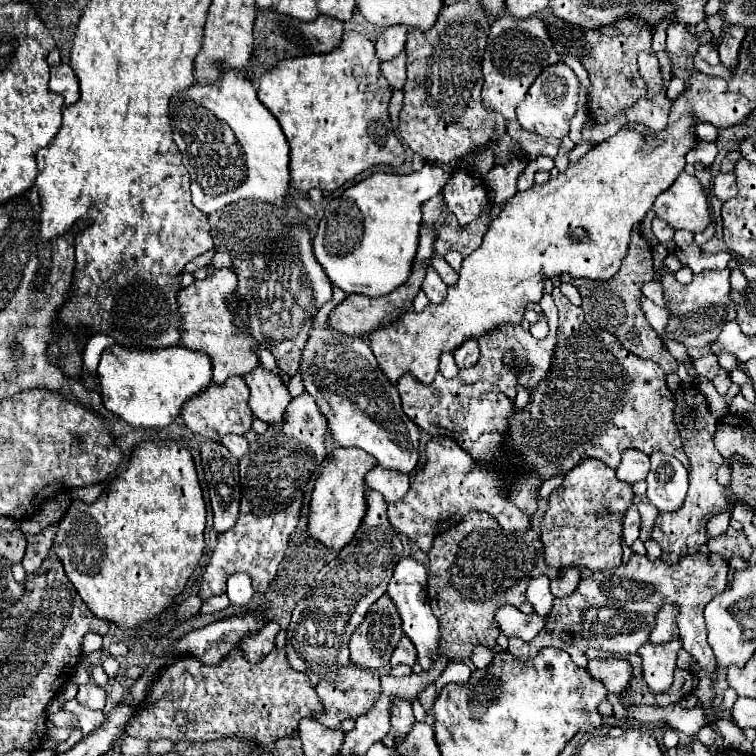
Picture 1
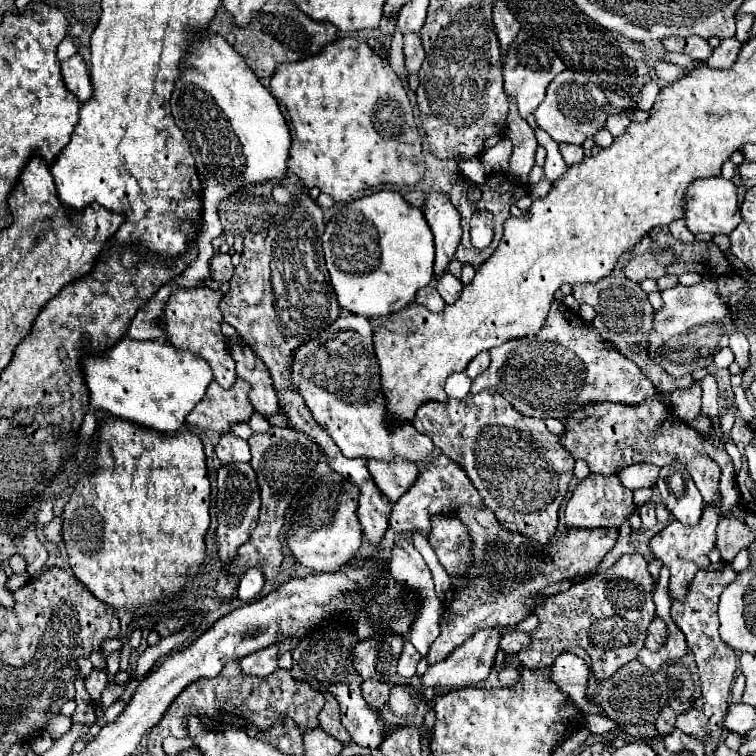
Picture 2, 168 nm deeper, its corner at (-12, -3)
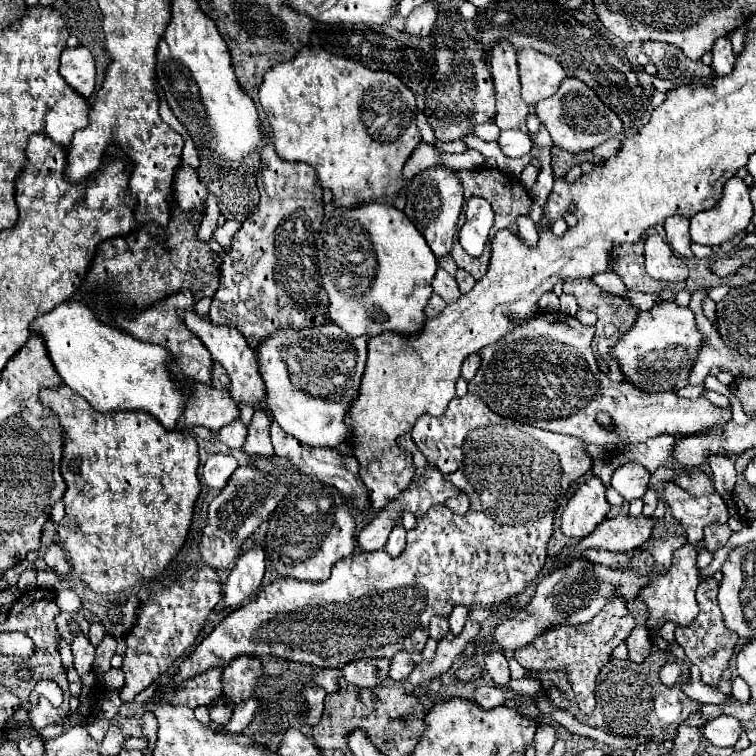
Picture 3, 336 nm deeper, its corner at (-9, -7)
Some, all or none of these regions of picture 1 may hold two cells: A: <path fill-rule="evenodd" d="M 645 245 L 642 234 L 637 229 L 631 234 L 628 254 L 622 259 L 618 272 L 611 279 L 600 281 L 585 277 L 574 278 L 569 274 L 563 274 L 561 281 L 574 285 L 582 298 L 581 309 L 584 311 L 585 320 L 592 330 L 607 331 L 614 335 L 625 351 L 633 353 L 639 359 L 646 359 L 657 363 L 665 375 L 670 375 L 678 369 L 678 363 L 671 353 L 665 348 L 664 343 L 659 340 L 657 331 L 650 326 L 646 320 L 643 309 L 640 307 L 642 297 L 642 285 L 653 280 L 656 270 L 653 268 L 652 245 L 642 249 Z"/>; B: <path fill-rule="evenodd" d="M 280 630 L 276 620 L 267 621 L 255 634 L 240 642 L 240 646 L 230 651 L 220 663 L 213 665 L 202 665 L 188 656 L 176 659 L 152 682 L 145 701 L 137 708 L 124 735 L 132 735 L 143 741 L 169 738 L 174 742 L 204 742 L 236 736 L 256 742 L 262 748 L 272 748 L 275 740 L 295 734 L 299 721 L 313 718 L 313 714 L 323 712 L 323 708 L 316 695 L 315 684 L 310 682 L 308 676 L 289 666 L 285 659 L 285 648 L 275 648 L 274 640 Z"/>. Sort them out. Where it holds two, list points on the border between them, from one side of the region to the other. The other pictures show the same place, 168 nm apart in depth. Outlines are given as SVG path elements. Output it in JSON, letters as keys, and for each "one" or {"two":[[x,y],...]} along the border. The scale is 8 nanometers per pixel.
{"A":"one","B":{"two":[[239,646],[240,653],[249,662],[254,663],[262,660],[274,647]]}}

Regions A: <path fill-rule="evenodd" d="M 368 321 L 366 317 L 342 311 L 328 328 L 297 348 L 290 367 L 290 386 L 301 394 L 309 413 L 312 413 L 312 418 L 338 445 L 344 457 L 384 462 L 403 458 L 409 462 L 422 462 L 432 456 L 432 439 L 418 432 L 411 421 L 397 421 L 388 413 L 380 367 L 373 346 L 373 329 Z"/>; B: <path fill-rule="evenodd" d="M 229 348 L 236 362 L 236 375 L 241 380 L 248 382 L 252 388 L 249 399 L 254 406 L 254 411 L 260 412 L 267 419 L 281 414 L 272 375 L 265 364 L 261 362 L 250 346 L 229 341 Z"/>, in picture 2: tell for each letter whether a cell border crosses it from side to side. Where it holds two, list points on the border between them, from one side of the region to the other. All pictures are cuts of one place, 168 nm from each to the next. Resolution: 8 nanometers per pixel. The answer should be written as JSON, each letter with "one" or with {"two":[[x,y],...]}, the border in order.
{"A":"one","B":"one"}

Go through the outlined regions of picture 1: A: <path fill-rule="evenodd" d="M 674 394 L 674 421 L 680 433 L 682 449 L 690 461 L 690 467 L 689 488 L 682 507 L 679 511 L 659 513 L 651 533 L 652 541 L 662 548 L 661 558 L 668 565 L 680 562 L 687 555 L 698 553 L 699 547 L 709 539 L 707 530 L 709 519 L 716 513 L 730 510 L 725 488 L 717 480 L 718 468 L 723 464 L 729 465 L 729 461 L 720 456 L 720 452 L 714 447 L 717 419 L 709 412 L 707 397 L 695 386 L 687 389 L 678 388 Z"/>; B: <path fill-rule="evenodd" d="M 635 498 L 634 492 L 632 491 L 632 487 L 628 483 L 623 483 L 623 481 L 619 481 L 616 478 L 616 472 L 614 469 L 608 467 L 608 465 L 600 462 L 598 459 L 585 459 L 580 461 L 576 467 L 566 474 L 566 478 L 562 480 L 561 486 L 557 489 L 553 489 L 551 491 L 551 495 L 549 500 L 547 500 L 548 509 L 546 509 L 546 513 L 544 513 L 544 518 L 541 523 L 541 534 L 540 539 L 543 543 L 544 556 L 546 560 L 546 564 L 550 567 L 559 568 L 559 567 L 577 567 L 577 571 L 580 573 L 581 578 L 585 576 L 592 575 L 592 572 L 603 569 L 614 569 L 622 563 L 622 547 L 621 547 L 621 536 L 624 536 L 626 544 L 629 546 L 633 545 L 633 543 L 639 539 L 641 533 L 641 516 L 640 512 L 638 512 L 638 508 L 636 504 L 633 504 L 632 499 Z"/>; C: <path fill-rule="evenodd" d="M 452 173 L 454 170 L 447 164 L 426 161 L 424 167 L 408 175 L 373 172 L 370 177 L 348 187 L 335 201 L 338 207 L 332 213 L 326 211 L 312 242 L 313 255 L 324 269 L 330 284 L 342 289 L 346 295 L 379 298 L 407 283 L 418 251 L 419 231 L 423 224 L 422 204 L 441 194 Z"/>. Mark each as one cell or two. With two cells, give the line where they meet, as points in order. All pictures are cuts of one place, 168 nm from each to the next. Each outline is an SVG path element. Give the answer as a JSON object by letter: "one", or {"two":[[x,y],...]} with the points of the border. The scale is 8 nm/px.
{"A":"one","B":{"two":[[633,504],[630,504],[623,513],[621,524],[623,534]]},"C":"one"}

